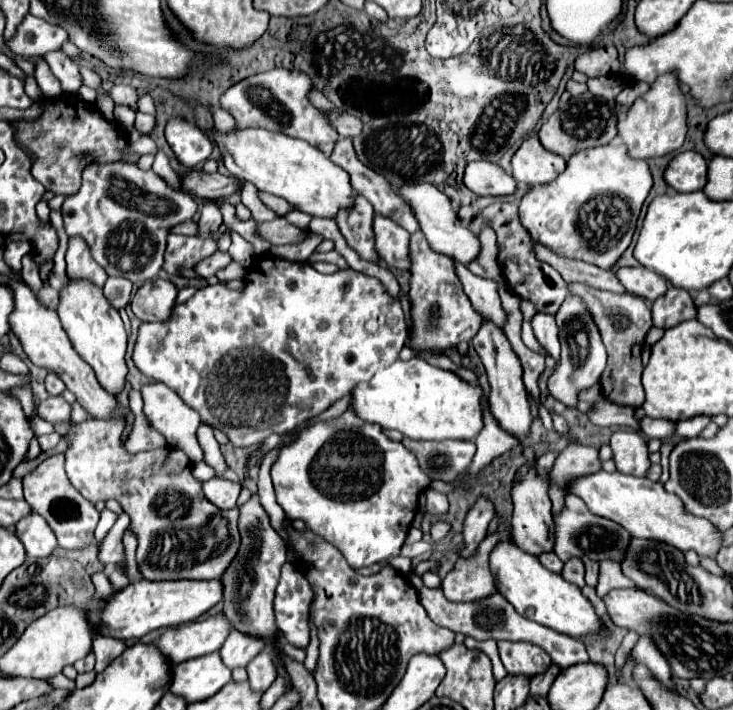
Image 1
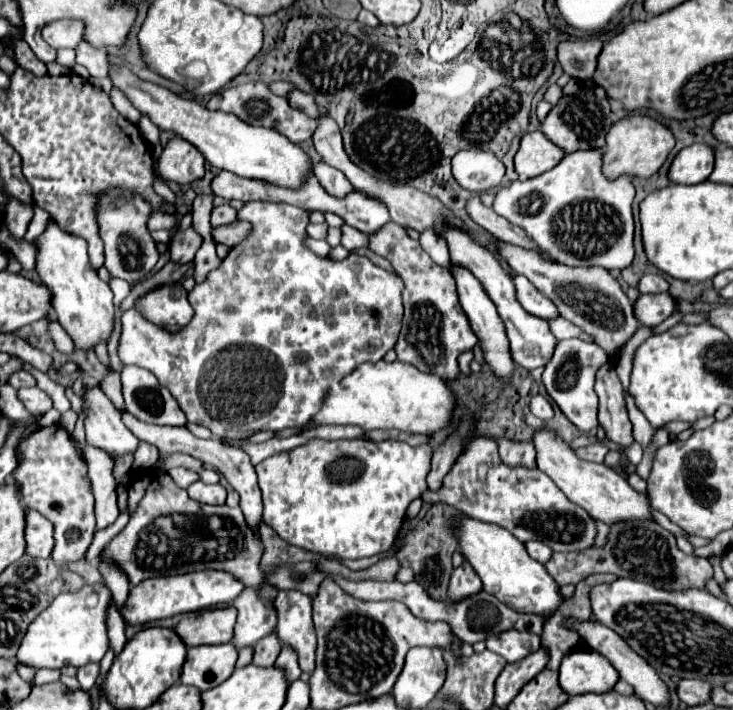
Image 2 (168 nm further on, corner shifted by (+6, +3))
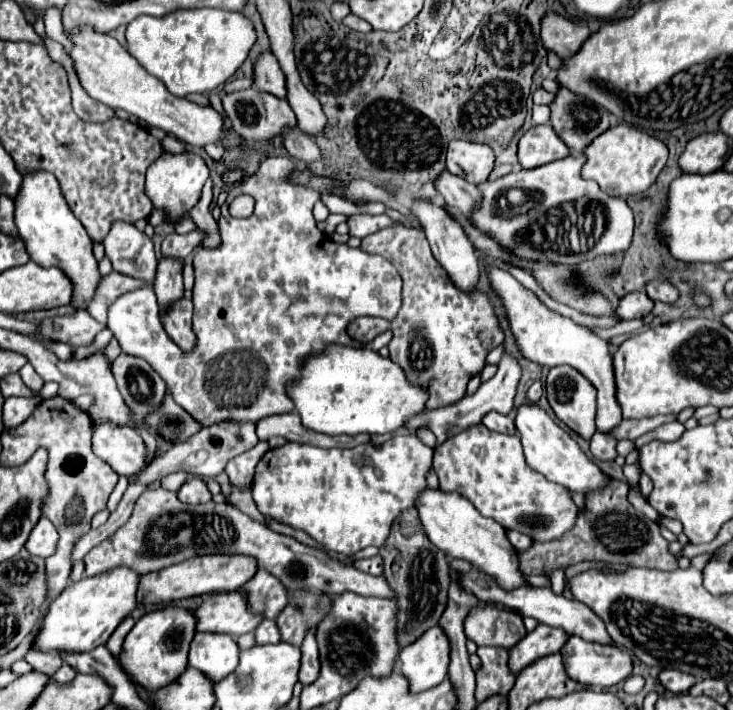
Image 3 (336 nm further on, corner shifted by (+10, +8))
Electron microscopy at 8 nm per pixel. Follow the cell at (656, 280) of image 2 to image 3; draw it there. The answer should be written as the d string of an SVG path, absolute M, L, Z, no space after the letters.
M653 279L649 283L645 283L645 293L653 299L653 301L665 301L665 303L673 303L677 299L677 289L663 281L663 279Z

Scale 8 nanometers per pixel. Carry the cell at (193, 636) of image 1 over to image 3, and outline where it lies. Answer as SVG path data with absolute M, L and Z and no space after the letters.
M215 593L193 611L199 633L229 633L233 637L253 631L261 617L253 615L241 593Z

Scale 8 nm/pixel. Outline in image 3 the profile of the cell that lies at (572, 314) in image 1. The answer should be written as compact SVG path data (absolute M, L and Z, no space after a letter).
M557 365L547 375L547 399L555 415L577 431L583 439L591 439L595 427L595 389L571 365Z

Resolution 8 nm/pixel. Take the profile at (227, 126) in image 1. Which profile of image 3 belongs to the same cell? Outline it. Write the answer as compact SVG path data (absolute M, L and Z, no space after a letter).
M213 7L177 9L163 17L139 15L133 23L127 25L127 51L137 59L137 63L147 73L161 79L165 87L179 97L185 97L187 93L209 93L215 87L223 85L243 65L255 41L257 41L255 27L243 13Z

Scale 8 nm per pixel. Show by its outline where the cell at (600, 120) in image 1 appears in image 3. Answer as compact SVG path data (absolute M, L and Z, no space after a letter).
M561 87L551 103L551 127L573 153L583 153L595 137L611 127L611 115L591 99Z

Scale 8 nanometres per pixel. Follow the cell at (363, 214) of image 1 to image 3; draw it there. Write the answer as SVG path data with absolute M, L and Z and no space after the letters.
M293 129L289 133L283 133L285 139L285 149L289 151L289 155L301 163L311 163L311 161L319 161L323 157L321 149L315 145L313 137L309 137L307 133L299 133L299 129Z

